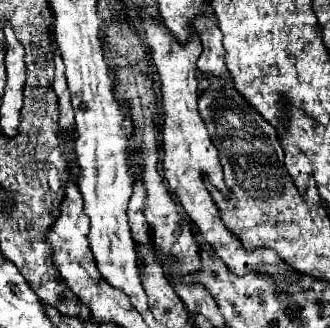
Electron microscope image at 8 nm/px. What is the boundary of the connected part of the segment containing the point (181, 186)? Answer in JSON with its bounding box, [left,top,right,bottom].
[142,17,298,281]

